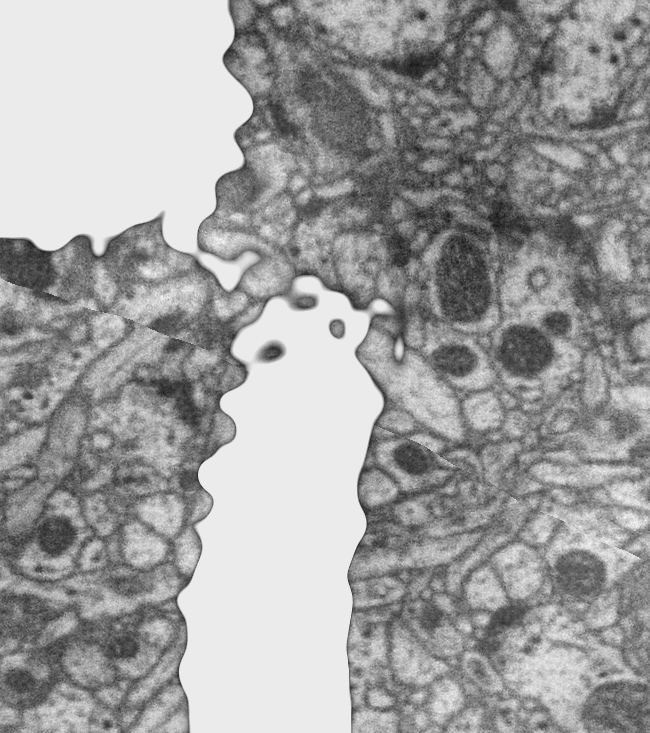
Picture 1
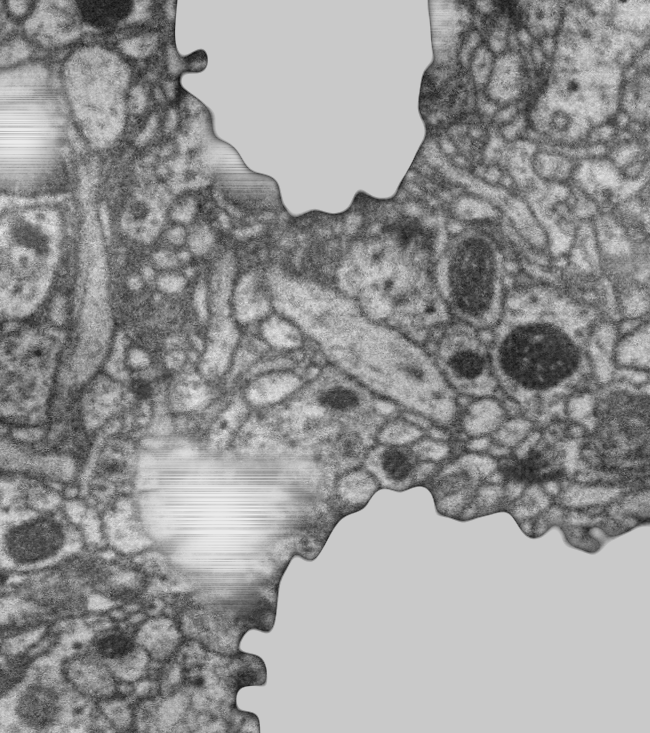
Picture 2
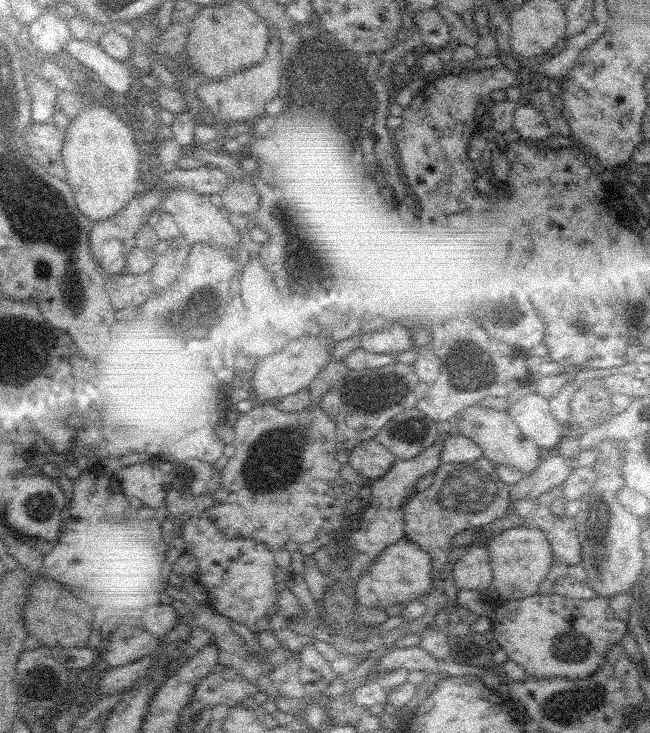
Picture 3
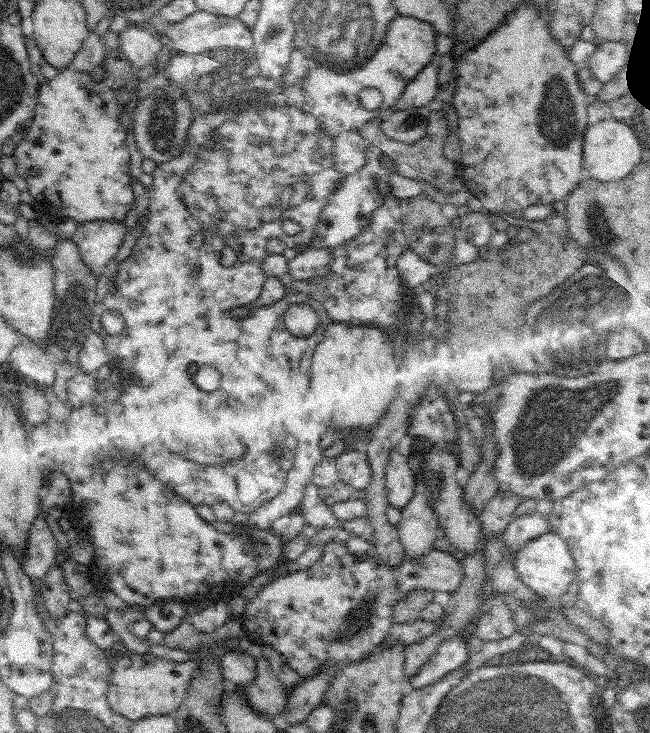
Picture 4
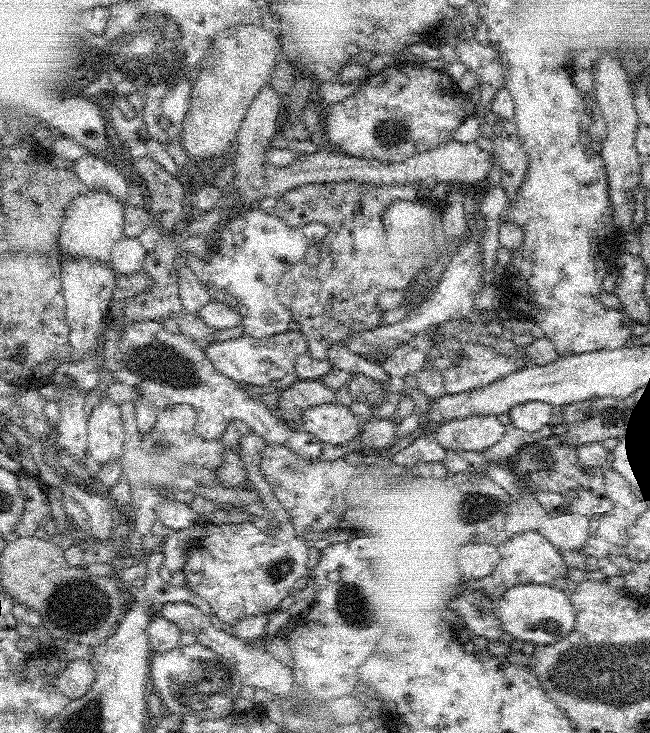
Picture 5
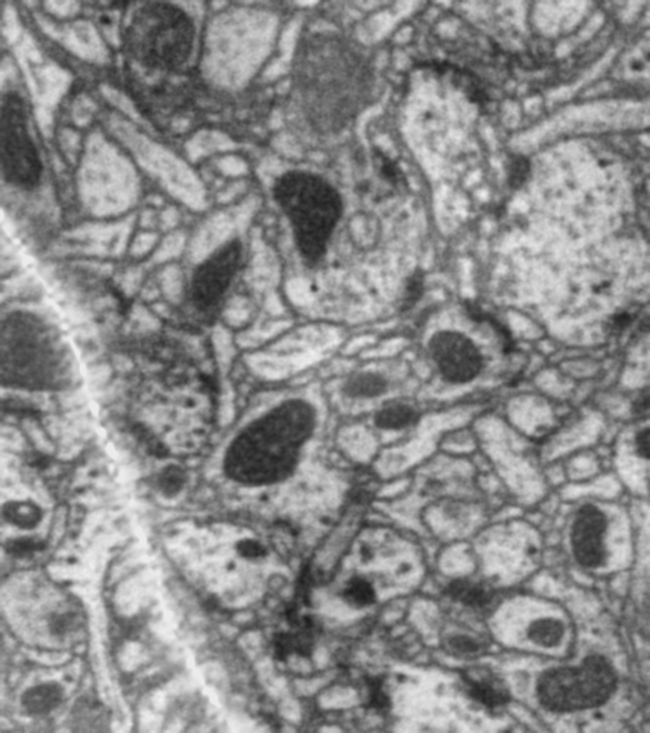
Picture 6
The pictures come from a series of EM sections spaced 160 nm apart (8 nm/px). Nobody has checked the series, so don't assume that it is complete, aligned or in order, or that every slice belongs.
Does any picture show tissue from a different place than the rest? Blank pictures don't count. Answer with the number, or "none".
4

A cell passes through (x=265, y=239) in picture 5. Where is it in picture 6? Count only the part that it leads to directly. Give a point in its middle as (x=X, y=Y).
(x=263, y=275)

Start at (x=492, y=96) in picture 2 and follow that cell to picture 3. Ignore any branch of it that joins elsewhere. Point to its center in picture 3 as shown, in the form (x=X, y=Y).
(x=538, y=25)

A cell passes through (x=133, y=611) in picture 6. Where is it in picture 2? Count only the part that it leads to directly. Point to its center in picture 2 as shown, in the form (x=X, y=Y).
(x=121, y=520)

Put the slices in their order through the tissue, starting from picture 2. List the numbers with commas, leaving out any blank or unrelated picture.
2, 1, 3, 6, 5

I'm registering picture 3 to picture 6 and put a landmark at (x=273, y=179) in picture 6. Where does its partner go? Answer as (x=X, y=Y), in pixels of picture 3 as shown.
(x=268, y=190)

